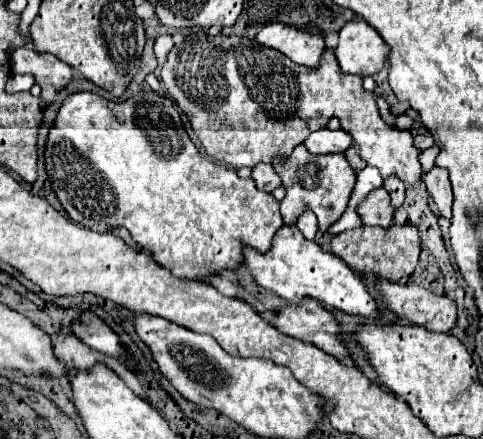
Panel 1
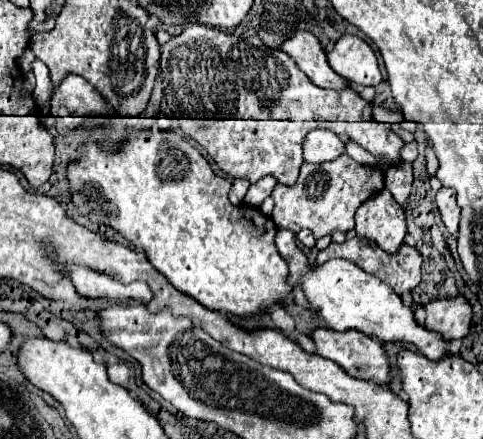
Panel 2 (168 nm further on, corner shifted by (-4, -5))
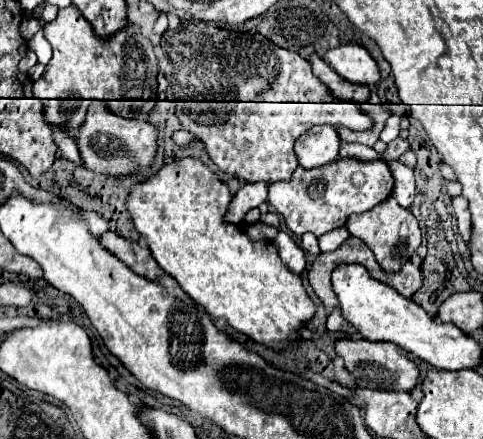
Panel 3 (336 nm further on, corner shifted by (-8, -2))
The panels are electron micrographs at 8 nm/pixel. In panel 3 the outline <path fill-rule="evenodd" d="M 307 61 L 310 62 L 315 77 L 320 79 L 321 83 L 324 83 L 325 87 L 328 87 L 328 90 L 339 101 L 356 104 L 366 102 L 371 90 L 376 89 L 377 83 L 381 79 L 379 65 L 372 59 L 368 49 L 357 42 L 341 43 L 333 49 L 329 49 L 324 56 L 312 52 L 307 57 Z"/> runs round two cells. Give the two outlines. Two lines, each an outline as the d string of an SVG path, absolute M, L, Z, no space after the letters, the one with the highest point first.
M341 43L329 49L323 58L341 79L347 79L349 83L368 85L374 90L381 79L379 65L360 43Z
M312 52L307 57L307 61L310 62L315 77L320 79L321 83L324 83L325 87L328 87L328 90L332 92L332 95L339 99L339 101L359 104L369 99L368 97L372 90L371 87L359 83L349 83L347 79L341 79L340 75L324 61L323 56Z

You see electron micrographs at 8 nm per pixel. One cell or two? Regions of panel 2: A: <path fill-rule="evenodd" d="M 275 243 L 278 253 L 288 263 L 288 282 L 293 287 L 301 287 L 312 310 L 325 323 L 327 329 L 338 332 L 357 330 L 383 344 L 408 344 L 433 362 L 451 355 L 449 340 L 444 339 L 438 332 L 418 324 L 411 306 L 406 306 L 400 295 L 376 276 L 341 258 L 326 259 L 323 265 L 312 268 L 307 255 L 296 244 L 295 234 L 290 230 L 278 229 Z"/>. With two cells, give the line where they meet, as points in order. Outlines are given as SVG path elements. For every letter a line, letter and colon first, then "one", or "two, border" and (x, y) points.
A: one

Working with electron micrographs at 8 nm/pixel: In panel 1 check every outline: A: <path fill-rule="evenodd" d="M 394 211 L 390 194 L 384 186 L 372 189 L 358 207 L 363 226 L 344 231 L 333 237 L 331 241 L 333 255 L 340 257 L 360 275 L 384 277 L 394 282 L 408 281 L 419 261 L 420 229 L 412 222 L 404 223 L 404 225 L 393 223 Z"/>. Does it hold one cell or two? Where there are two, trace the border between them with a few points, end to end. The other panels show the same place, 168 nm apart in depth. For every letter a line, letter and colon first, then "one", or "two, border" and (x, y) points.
A: two, border (393, 223), (386, 227), (363, 225)

